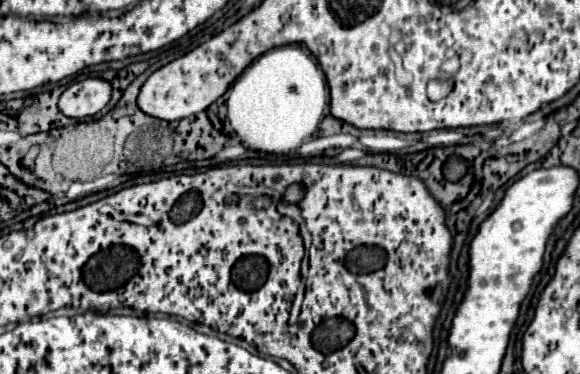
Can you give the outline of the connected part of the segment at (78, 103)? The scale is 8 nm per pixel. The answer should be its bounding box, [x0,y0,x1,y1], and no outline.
[58,78,112,118]

